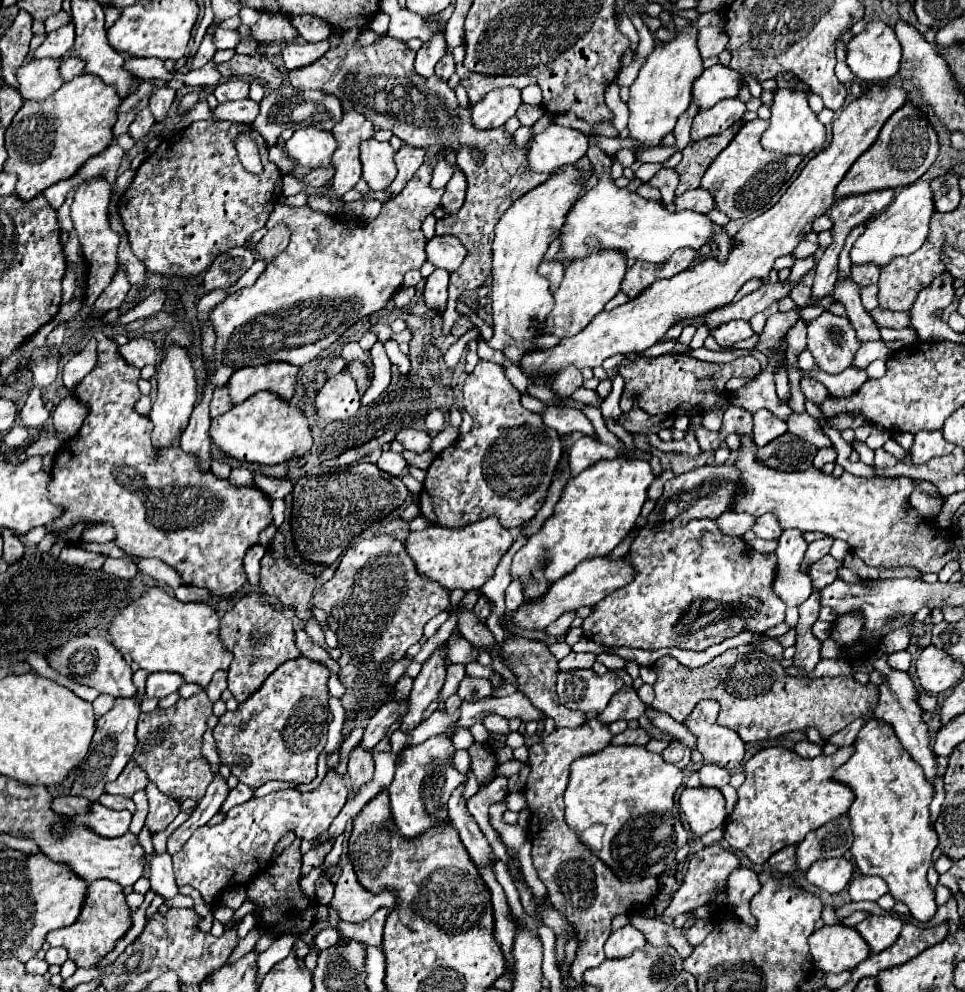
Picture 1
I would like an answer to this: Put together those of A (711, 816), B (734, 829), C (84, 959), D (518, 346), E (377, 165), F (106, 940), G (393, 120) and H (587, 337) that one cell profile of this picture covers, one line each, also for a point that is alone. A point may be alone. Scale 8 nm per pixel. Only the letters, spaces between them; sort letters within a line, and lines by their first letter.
A
B
C F
D
E
G
H

